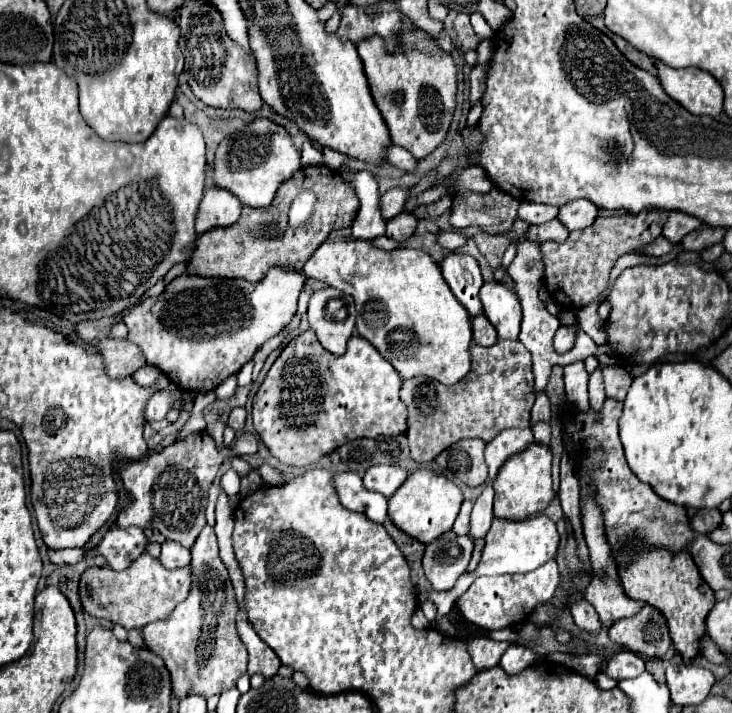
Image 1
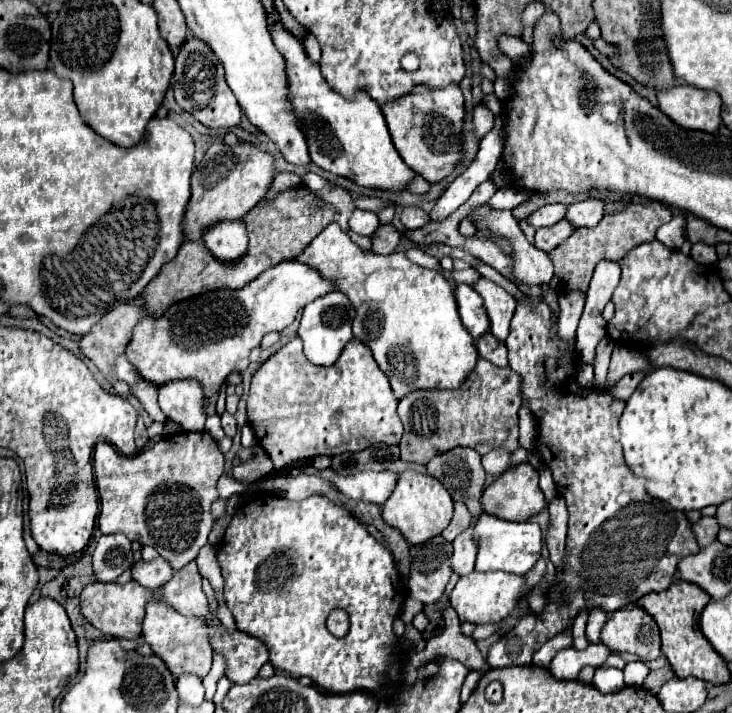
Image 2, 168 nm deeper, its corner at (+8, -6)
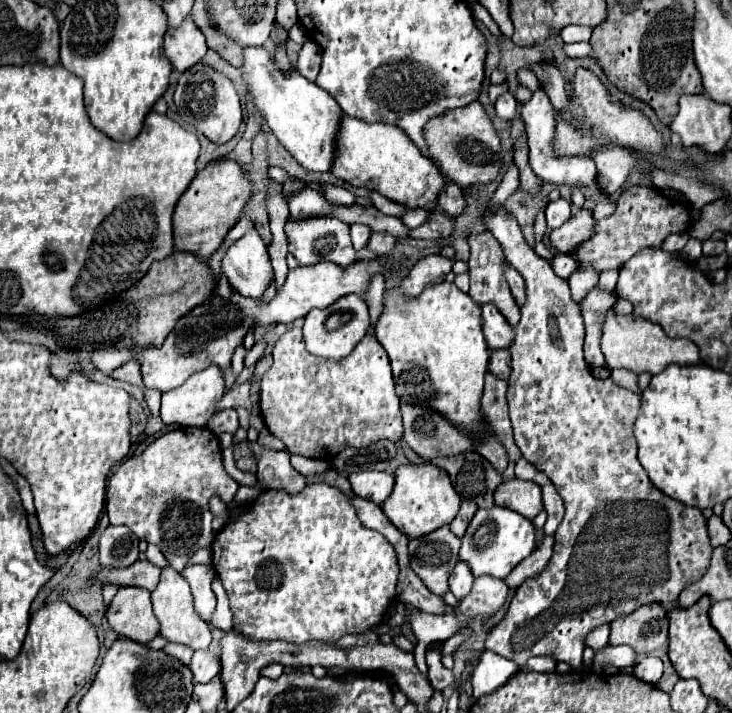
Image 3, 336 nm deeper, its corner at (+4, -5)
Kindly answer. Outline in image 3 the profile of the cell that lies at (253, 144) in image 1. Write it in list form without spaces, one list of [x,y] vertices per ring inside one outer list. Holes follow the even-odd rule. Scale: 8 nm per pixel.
[[[218,159],[208,163],[192,179],[186,193],[174,211],[174,243],[178,251],[190,251],[202,259],[208,259],[220,249],[228,231],[240,219],[248,199],[252,195],[252,183],[248,173],[234,159]]]

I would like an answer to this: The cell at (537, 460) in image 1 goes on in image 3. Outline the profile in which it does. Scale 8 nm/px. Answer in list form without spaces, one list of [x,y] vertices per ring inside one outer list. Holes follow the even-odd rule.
[[[510,479],[498,485],[494,491],[494,501],[498,507],[512,509],[528,519],[534,519],[542,509],[542,489],[534,481]]]

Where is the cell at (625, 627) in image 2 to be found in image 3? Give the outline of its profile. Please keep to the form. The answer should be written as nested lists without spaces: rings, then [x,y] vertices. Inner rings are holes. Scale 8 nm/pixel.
[[[660,603],[644,605],[628,617],[610,623],[610,643],[628,645],[636,653],[652,653],[668,641],[666,609]]]

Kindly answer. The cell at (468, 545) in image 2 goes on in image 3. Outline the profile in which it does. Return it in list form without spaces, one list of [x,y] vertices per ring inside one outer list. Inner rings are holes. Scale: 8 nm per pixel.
[[[458,561],[450,575],[450,591],[456,595],[456,599],[462,599],[470,591],[472,581],[474,581],[474,575],[470,571],[470,565],[466,561]]]

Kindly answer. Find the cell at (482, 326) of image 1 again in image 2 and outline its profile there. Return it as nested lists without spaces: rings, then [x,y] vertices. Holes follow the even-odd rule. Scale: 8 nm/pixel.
[[[484,334],[478,342],[476,342],[478,354],[480,358],[492,362],[494,366],[504,368],[508,364],[508,356],[506,356],[506,346],[500,344],[500,340],[496,340],[492,334]]]

